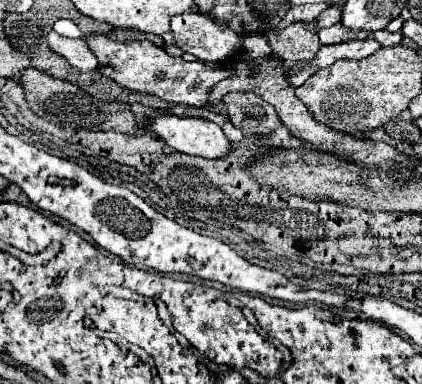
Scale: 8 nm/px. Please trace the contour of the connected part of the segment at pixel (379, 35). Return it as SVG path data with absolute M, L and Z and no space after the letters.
M387 30L373 32L371 38L373 38L375 42L379 42L381 46L397 46L397 44L401 44L401 40L403 40L401 32L395 32L395 34L393 34L393 32L387 32Z

